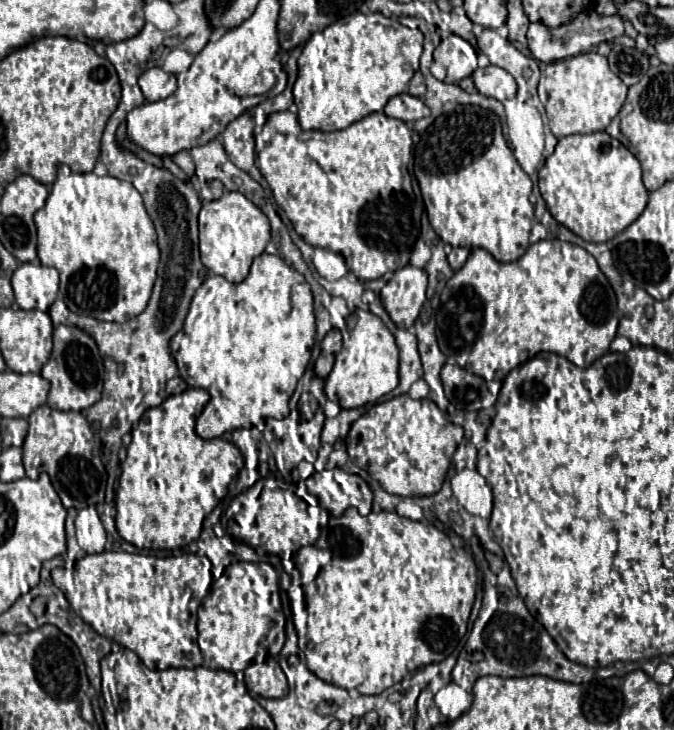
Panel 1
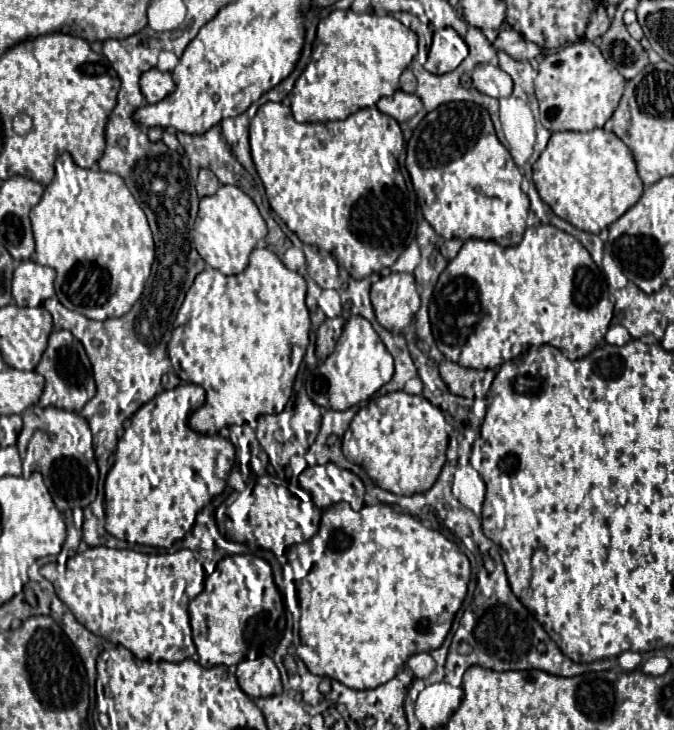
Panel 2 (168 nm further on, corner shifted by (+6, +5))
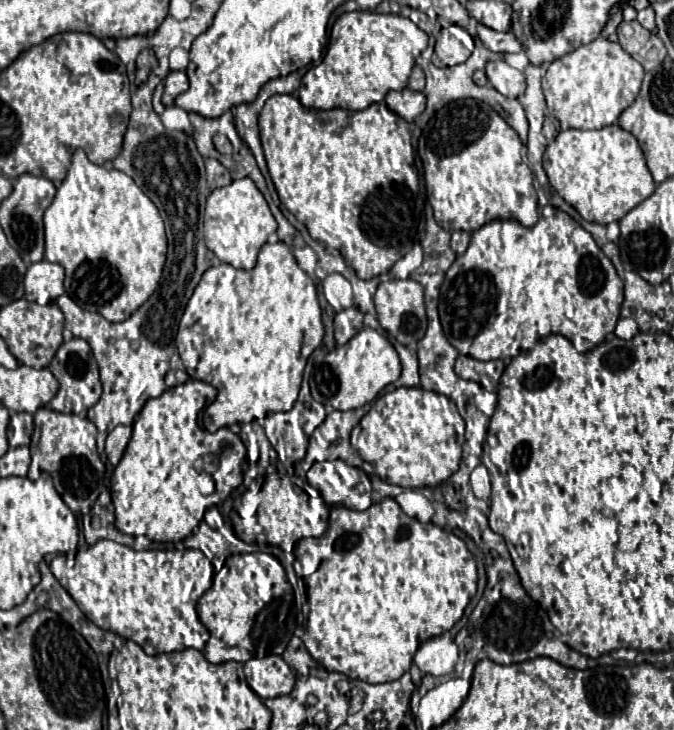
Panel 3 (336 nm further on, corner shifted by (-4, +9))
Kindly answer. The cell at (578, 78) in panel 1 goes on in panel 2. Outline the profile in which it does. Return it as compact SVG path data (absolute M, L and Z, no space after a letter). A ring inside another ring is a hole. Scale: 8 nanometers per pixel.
M590 40L568 44L556 52L544 56L538 64L538 76L534 80L536 98L540 106L540 122L550 132L560 130L594 130L602 128L618 106L626 80L610 66L600 50Z

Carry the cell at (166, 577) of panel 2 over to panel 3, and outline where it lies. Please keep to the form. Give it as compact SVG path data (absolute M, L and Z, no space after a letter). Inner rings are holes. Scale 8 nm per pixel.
M98 540L94 546L88 546L88 548L84 548L84 550L80 550L80 552L76 554L76 564L74 564L72 572L70 572L72 578L66 580L66 588L68 588L70 596L76 600L78 608L80 608L80 610L86 614L86 618L90 618L96 626L100 626L102 630L112 630L112 632L116 632L116 634L122 636L122 638L134 640L138 646L144 648L146 654L152 654L152 656L154 656L154 654L162 654L162 652L178 652L178 650L184 650L184 648L196 648L196 650L202 650L202 648L204 648L204 644L208 642L210 634L208 634L206 626L200 622L200 618L198 618L196 604L202 594L212 586L214 573L215 571L211 561L197 549L134 550L134 548L128 548L128 546L118 544L118 542L112 542L112 540Z

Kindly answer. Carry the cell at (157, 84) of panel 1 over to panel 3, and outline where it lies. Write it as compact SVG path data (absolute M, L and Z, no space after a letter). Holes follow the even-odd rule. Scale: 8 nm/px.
M170 72L166 76L162 104L164 106L172 106L174 100L176 100L176 96L184 94L186 90L188 90L188 76L186 76L186 72Z

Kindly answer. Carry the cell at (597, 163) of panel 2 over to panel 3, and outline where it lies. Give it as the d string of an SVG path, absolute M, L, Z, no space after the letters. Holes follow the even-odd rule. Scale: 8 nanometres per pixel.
M618 124L600 130L562 130L544 152L544 170L552 188L574 206L584 220L602 226L624 218L656 188L638 140Z

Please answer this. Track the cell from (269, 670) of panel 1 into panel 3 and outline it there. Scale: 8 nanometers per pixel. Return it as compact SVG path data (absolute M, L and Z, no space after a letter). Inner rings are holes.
M282 656L252 658L244 664L248 686L262 698L276 698L290 694L294 688L294 674Z

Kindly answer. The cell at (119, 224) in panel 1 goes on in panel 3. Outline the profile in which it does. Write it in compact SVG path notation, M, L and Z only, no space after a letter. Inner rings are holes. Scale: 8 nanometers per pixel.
M76 150L72 166L54 202L44 212L46 260L58 262L66 270L66 294L84 310L102 314L108 322L126 320L156 290L166 262L164 222L154 202L136 186L136 182L120 170L106 170L88 160L84 150Z

